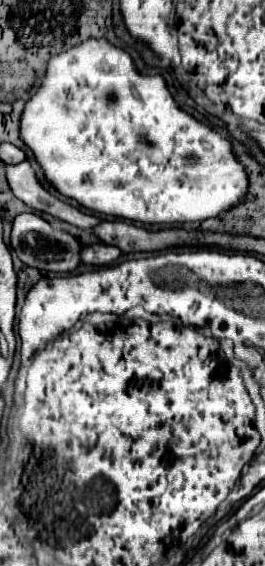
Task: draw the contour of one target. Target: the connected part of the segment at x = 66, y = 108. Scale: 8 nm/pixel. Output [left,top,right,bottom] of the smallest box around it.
[21,38,247,224]

